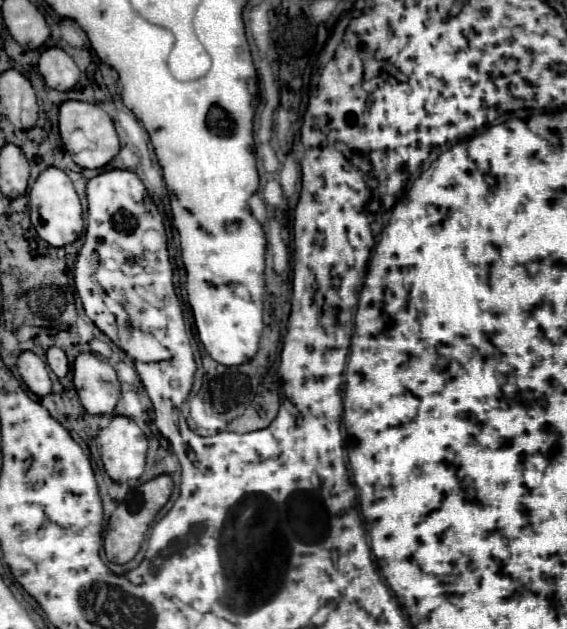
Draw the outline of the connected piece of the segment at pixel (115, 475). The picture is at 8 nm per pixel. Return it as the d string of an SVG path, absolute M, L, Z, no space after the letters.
M113 416L109 426L101 428L95 440L111 480L127 482L143 474L147 438L131 418Z

